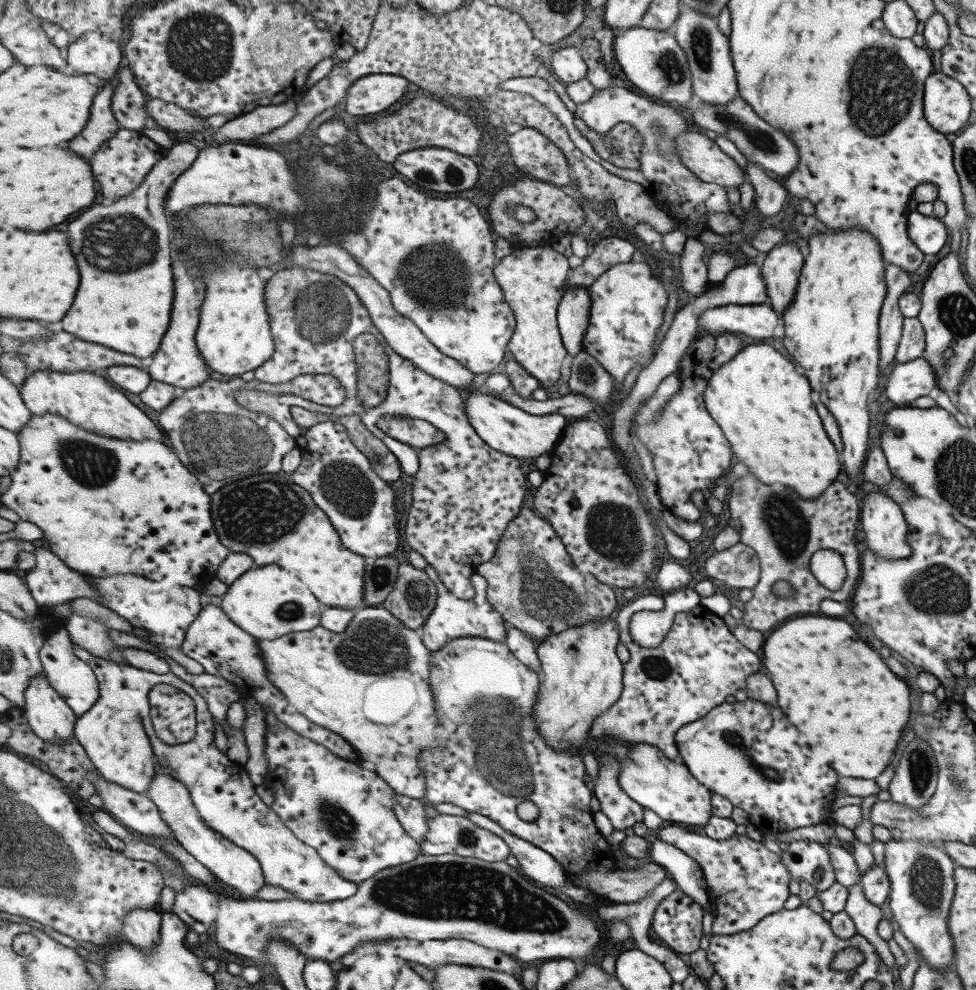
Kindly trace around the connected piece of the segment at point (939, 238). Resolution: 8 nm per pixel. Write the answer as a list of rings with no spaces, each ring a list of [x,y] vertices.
[[[911,211],[906,216],[908,239],[925,256],[934,255],[947,242],[947,228],[945,220],[929,217],[919,212]]]

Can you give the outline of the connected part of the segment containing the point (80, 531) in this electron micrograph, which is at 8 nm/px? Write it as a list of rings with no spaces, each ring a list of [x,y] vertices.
[[[59,413],[32,414],[31,424],[21,430],[18,434],[22,440],[23,458],[19,468],[11,476],[11,485],[3,494],[3,504],[13,510],[23,521],[33,522],[46,534],[44,540],[50,543],[52,551],[60,556],[71,569],[81,574],[106,577],[117,574],[138,574],[155,581],[175,580],[183,586],[204,588],[213,580],[218,578],[219,568],[223,562],[232,554],[230,547],[222,543],[218,531],[215,530],[214,518],[209,514],[212,495],[207,493],[198,476],[191,472],[190,468],[169,446],[159,440],[121,440],[121,438],[107,438],[93,434],[83,427],[75,426],[71,419]]]

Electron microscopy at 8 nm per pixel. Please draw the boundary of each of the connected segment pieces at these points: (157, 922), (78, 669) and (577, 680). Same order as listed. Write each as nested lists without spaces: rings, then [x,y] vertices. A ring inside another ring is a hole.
[[[133,910],[131,916],[125,918],[125,940],[144,951],[152,951],[161,942],[164,911]]]
[[[60,626],[44,641],[41,657],[44,666],[43,673],[50,685],[54,686],[58,693],[67,700],[78,718],[87,714],[99,700],[99,680],[90,664],[75,654],[75,643],[65,626]]]
[[[605,617],[547,637],[538,646],[543,678],[534,717],[539,730],[548,745],[556,750],[579,749],[593,780],[598,780],[601,764],[594,752],[588,749],[588,736],[594,720],[621,698],[625,668],[617,656],[620,642],[617,622],[614,618]]]

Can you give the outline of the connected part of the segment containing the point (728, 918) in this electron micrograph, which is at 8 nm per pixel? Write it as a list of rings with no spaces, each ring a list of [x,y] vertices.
[[[680,824],[661,827],[651,836],[672,844],[699,865],[708,888],[709,905],[712,909],[711,935],[731,935],[751,929],[759,923],[759,920],[782,910],[785,899],[790,895],[787,889],[787,883],[790,880],[789,873],[781,864],[779,855],[765,848],[761,840],[756,842],[746,835],[733,833],[729,838],[716,841],[707,835],[701,836],[697,832],[689,831]]]

